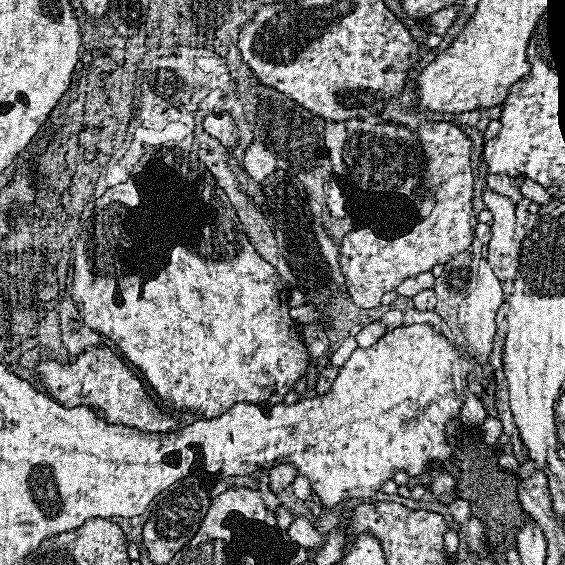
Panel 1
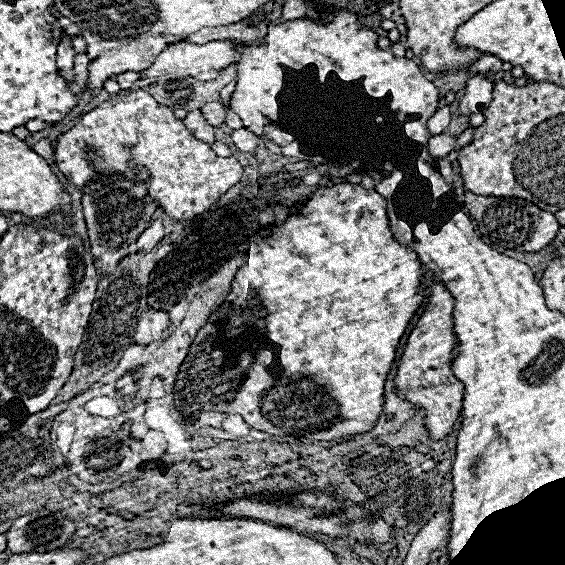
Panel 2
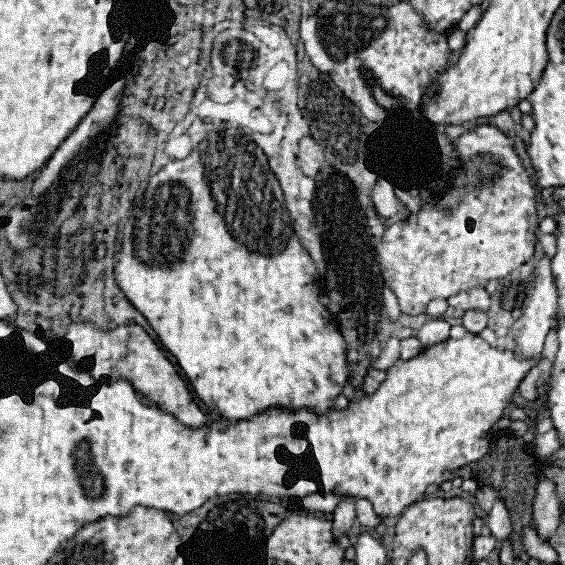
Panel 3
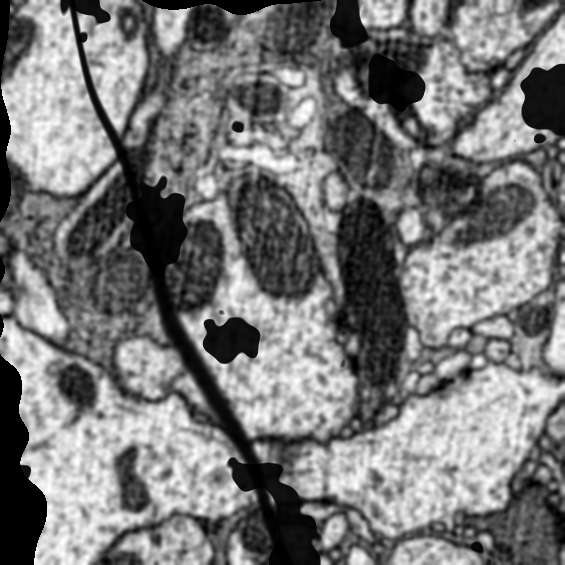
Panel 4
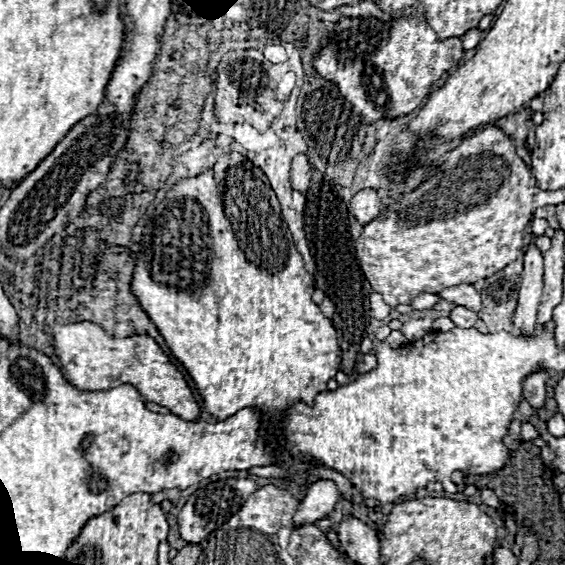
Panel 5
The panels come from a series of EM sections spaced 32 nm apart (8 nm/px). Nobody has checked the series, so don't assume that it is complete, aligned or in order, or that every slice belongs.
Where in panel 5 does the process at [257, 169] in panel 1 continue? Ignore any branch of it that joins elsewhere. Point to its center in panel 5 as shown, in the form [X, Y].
[300, 175]

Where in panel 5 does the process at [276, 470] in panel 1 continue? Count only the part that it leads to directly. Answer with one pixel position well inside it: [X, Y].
[320, 498]

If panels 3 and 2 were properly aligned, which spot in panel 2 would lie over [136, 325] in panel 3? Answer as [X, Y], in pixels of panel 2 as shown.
[396, 386]

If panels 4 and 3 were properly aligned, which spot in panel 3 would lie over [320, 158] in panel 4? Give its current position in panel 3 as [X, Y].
[294, 122]

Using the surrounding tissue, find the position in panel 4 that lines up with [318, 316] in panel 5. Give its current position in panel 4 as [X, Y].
[338, 356]

